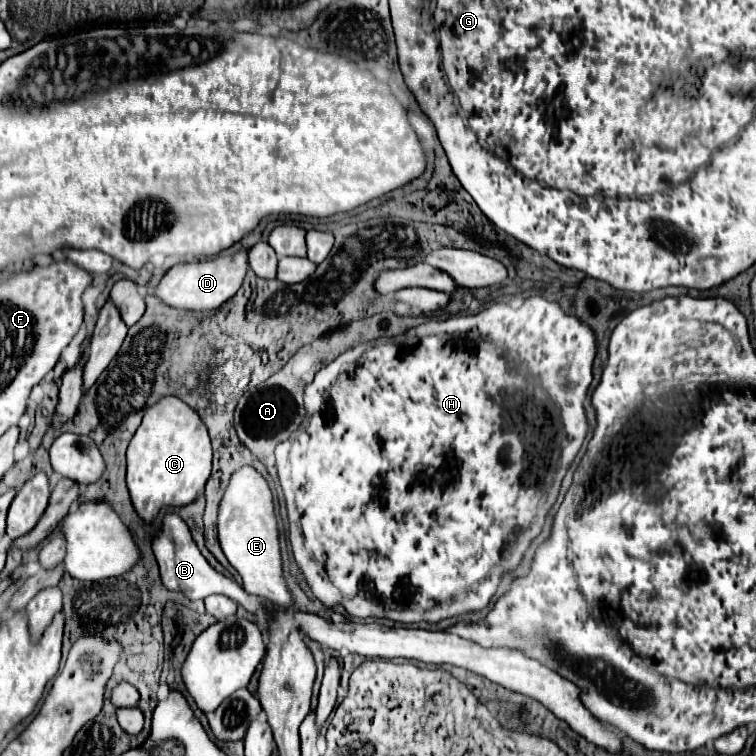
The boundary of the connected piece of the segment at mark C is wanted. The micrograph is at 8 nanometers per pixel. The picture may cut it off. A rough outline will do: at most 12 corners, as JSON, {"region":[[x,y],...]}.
{"region":[[179,397],[143,415],[127,485],[143,521],[187,505],[211,439]]}

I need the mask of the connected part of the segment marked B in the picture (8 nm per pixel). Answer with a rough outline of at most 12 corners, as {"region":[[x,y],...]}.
{"region":[[177,513],[153,539],[167,589],[223,593],[251,613],[267,605],[217,573]]}

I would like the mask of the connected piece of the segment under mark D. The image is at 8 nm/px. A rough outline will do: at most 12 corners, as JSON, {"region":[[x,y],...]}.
{"region":[[247,249],[179,263],[153,293],[171,307],[217,309],[239,291]]}

